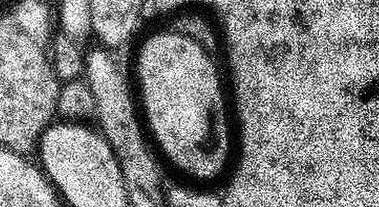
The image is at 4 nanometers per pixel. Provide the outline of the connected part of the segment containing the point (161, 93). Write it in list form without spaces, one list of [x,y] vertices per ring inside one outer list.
[[[165,31],[165,33],[152,33],[144,42],[140,45],[140,54],[136,57],[136,77],[140,80],[140,89],[138,85],[138,101],[142,106],[142,117],[146,122],[147,132],[150,134],[151,140],[158,146],[160,144],[159,152],[165,153],[168,156],[168,161],[172,165],[177,165],[184,173],[189,173],[192,177],[197,177],[200,181],[208,181],[211,177],[216,177],[224,169],[224,164],[229,164],[230,153],[228,157],[228,149],[224,145],[216,145],[216,141],[212,138],[212,133],[216,133],[220,129],[220,124],[224,121],[224,97],[226,101],[226,89],[220,86],[220,73],[216,70],[213,54],[207,53],[199,43],[194,43],[194,39],[186,39],[186,35],[178,35],[171,31]]]

